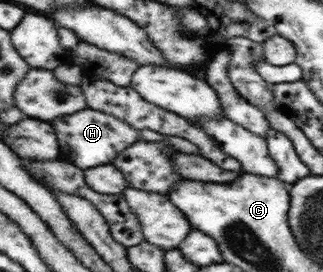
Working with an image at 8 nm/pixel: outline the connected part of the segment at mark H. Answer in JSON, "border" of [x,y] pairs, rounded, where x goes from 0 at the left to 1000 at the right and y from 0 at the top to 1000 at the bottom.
{"border":[[[279,397],[192,426],[189,438],[161,445],[158,460],[173,482],[173,511],[192,544],[192,588],[223,596],[241,618],[291,618],[291,610],[341,603],[372,559],[384,559],[415,522],[440,515],[433,493],[409,463],[396,463],[384,441]]]}

